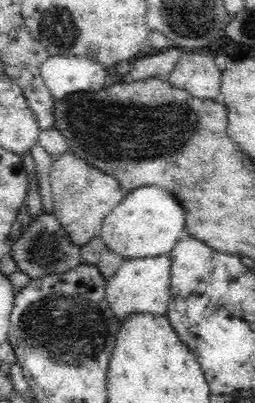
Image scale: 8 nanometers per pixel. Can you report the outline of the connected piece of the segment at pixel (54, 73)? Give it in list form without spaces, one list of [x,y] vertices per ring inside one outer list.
[[[84,55],[49,56],[40,67],[41,75],[55,100],[82,91],[100,90],[112,67]]]

